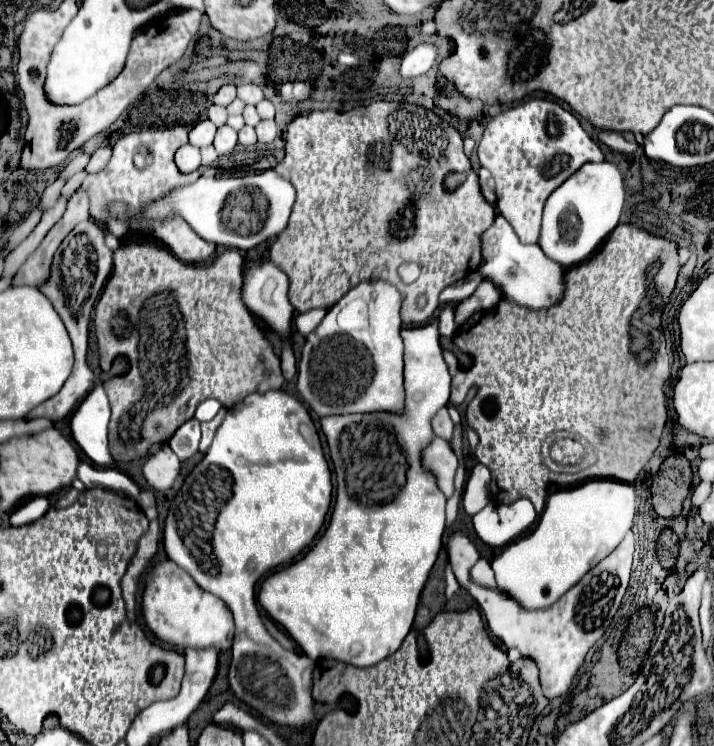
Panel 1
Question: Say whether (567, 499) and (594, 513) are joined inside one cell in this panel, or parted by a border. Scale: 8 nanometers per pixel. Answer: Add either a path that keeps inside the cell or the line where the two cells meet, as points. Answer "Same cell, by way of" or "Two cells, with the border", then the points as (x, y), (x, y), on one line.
Same cell, by way of (581, 505)

